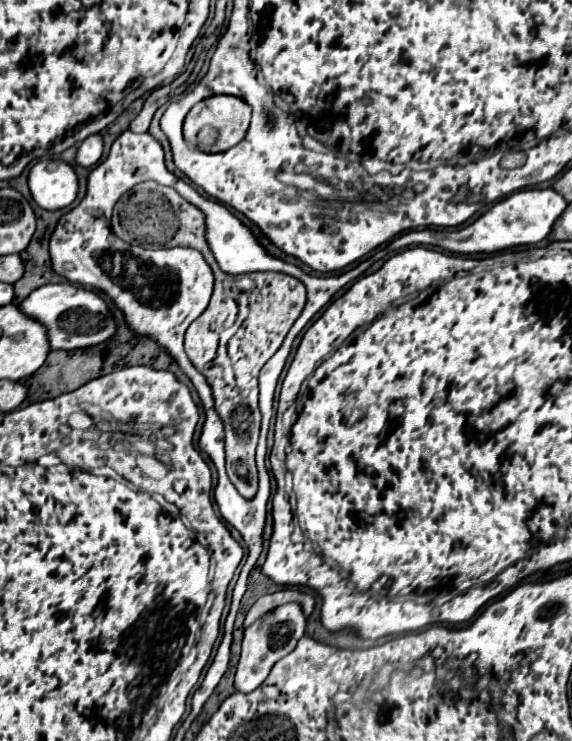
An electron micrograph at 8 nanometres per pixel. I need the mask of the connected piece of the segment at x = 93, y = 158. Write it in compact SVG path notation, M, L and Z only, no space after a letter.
M92 134L88 136L80 148L78 148L78 154L76 154L76 162L80 166L94 166L100 156L102 156L102 150L104 150L104 140L100 134Z

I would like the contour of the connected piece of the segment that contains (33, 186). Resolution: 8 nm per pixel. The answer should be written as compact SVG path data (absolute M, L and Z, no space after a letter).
M46 158L30 168L28 186L34 202L44 210L62 210L78 196L78 176L70 164Z

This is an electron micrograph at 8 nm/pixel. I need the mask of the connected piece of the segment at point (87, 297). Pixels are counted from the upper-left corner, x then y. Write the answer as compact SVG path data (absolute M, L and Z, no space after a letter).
M70 282L40 286L20 304L20 310L46 326L52 348L76 350L76 348L98 346L112 340L116 334L116 322L106 300L98 292L74 286Z

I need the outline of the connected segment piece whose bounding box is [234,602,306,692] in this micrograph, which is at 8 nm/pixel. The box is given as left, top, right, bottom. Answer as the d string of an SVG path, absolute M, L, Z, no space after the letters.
M296 602L282 604L280 608L274 608L272 612L266 612L264 616L260 616L260 620L250 624L244 630L242 654L240 654L240 662L238 662L238 670L236 670L236 682L234 682L236 690L240 690L240 692L256 690L266 680L270 668L284 654L294 650L298 640L304 636L304 630L306 630L306 618L304 618L304 612L302 612L300 604L296 604Z

